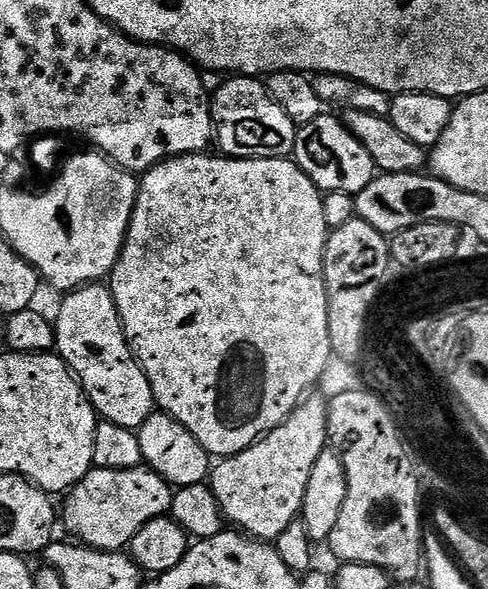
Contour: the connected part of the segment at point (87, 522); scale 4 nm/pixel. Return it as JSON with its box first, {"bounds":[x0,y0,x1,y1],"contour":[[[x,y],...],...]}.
{"bounds":[61,467,172,551],"contour":[[[92,467],[66,494],[67,502],[61,505],[61,525],[86,548],[123,551],[145,523],[170,514],[172,496],[171,484],[146,467],[125,471]]]}

